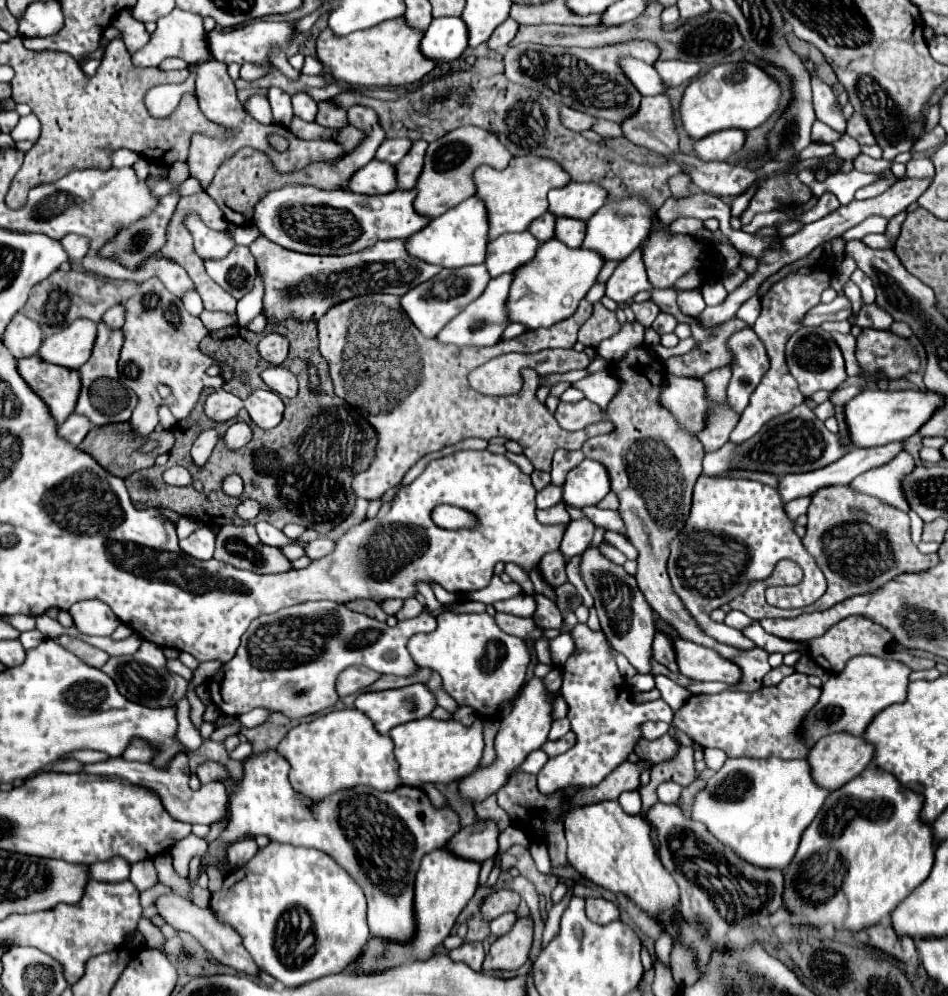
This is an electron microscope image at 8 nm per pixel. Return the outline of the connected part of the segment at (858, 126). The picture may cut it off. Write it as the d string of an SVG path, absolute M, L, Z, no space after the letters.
M857 111L847 121L847 133L851 137L855 137L861 145L873 145L875 143L875 135L871 131L871 125L869 125L867 117L857 113Z

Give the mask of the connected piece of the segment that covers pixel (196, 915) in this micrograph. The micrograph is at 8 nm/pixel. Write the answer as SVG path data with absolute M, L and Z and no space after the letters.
M161 895L155 899L155 907L157 907L159 917L163 917L167 925L171 925L177 931L187 931L187 933L195 935L195 939L213 955L215 961L229 965L235 971L253 975L253 977L259 975L259 967L253 961L253 957L247 953L247 949L243 949L239 935L235 935L235 931L231 931L231 927L223 927L223 923L215 923L215 919L211 919L211 911L201 909L179 895Z

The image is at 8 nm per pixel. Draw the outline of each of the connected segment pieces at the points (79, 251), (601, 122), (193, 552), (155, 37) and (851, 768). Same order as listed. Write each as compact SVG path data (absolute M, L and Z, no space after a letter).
M67 235L67 237L63 239L65 251L69 253L69 257L71 257L73 261L79 261L79 259L83 259L83 257L87 255L87 251L89 251L89 243L87 243L87 241L89 241L89 239L79 237L79 235Z
M597 119L595 123L595 131L603 137L625 137L621 127L617 123L611 123L611 121L605 121L605 119Z
M199 527L187 539L179 541L181 549L195 559L211 559L215 551L215 533L209 527Z
M173 9L169 15L157 19L157 29L151 35L149 45L145 45L132 55L132 62L137 67L157 67L163 59L167 57L179 57L185 63L195 63L199 59L209 61L211 55L207 55L207 41L205 41L207 31L203 29L203 17L183 11L183 9Z
M835 733L835 735L827 735L825 739L819 739L807 761L811 763L813 775L815 775L815 783L819 783L821 787L827 787L829 791L835 791L839 787L843 787L847 781L851 781L853 777L857 777L873 759L873 751L875 747L865 741L863 737L855 737L849 733Z

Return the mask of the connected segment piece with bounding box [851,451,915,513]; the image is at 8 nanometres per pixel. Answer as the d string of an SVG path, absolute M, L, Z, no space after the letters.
M905 451L903 455L897 455L891 463L859 475L859 479L853 479L851 485L857 491L875 495L877 499L883 499L883 503L891 503L893 507L909 513L911 507L903 493L903 481L907 475L913 473L913 467L913 457Z

